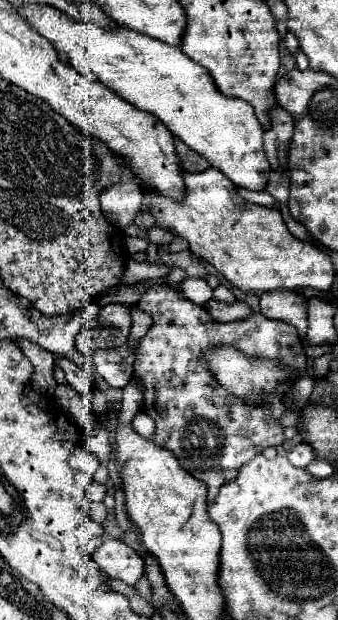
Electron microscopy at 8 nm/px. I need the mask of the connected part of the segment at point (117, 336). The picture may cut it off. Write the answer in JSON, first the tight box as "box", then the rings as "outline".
{"box":[75,304,131,356],"outline":[[[109,304],[91,318],[77,334],[75,346],[85,356],[93,356],[99,348],[115,348],[127,340],[131,330],[131,308],[123,304]]]}

